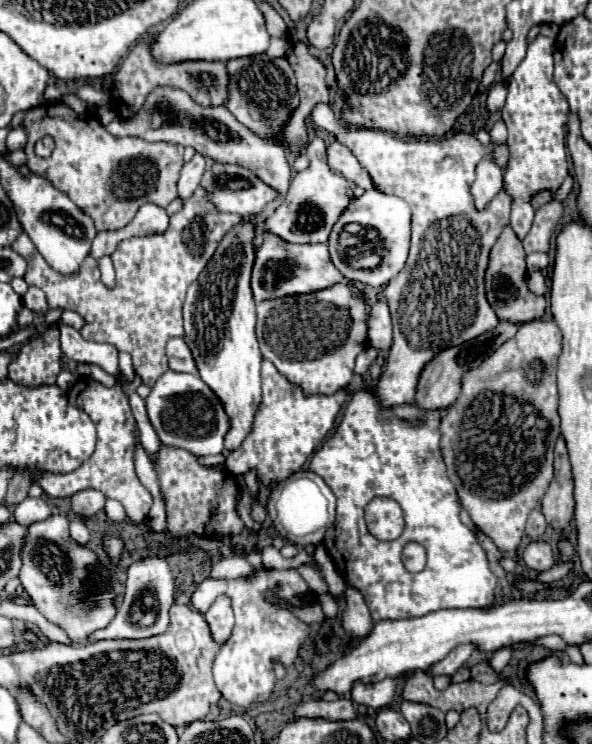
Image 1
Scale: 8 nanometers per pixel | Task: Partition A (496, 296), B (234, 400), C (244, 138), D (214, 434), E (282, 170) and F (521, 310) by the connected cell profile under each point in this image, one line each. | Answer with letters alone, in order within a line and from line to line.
A F
B
C E
D

